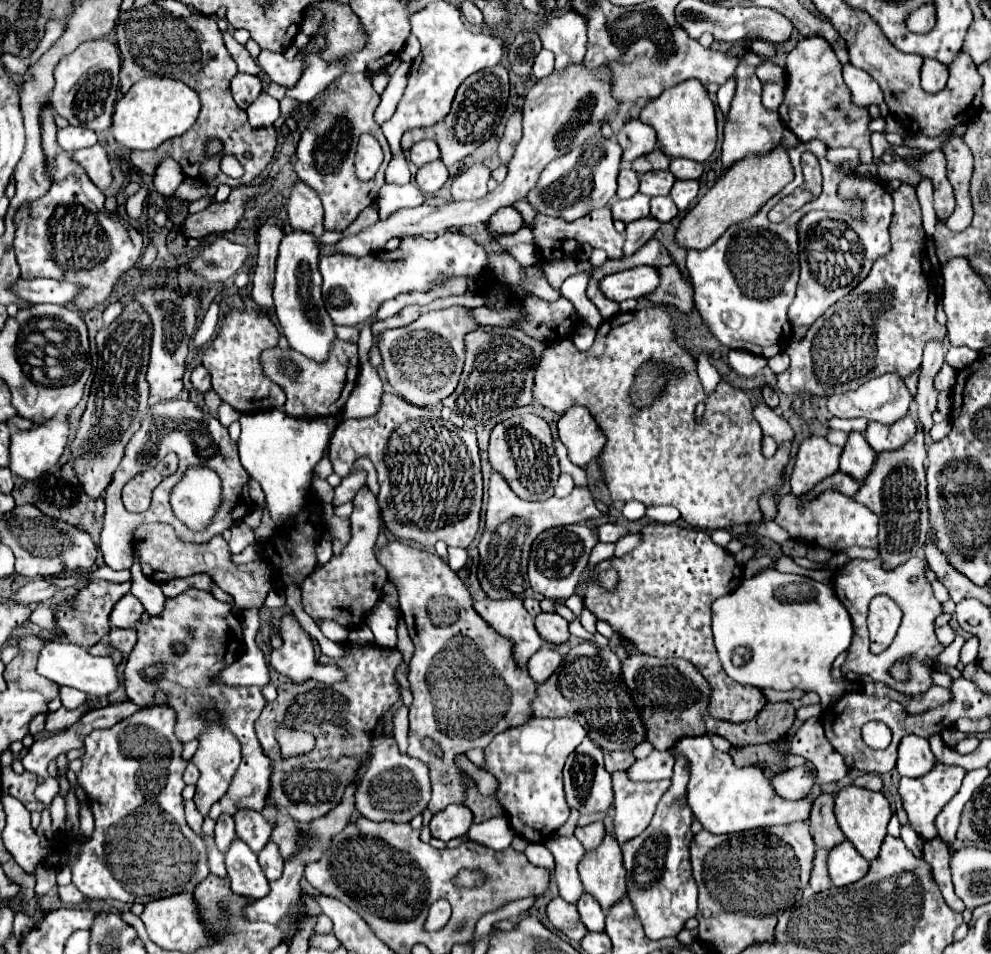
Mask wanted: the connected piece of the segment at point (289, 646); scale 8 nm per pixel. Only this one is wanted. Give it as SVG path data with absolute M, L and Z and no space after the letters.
M293 612L283 614L279 634L283 638L283 644L281 648L275 648L269 658L269 664L275 670L279 670L295 682L303 682L309 678L315 678L319 682L337 682L345 678L340 668L319 666L315 662L311 636L301 628Z

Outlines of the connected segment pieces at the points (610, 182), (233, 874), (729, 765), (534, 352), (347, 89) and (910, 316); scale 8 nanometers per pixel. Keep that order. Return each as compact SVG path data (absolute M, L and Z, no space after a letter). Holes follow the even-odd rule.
M601 134L587 140L583 146L573 148L569 154L549 164L535 190L529 192L527 200L531 206L547 216L561 216L565 220L577 220L587 212L609 204L617 190L617 172L621 164L621 146L617 140L607 140Z
M235 840L225 852L225 866L229 876L229 886L233 892L259 900L269 894L269 880L257 862L257 854L249 852L249 846Z
M707 736L679 740L669 752L675 758L683 756L687 760L687 764L689 764L687 804L689 804L693 816L711 834L729 834L729 832L741 832L741 830L753 830L753 828L763 828L763 826L789 824L789 822L795 822L795 820L807 820L809 818L809 810L811 810L811 804L813 804L813 800L809 796L805 796L805 800L797 800L797 802L789 802L789 800L779 798L773 792L773 788L769 784L769 778L759 768L739 768L739 766L735 766L733 758L727 752L717 750Z
M479 326L473 332L465 334L465 368L455 392L443 400L447 408L457 412L461 418L471 420L491 420L497 414L527 406L531 402L531 388L533 388L533 372L537 360L545 344L525 336L519 332L515 338L509 330L499 326Z
M343 74L313 102L315 118L309 122L307 130L301 134L301 140L297 144L295 172L301 182L305 182L309 188L313 188L319 194L325 208L327 232L347 230L351 222L355 222L359 212L377 200L379 188L385 182L385 168L391 160L391 152L381 128L373 122L373 112L377 104L379 104L379 94L373 90L371 80L365 74ZM363 132L375 136L385 154L385 162L382 162L378 172L369 182L359 182L353 172L355 146L357 138Z
M901 182L897 190L893 190L895 212L891 220L891 254L877 260L873 264L869 276L853 290L849 296L841 298L837 304L825 310L825 316L813 322L807 330L805 338L799 342L791 342L787 352L791 354L791 366L787 372L777 374L777 388L785 394L815 394L815 396L833 396L839 392L855 390L865 380L897 372L901 378L913 374L923 356L923 348L929 340L943 340L947 330L937 324L935 308L937 308L937 280L935 272L931 272L931 264L925 258L925 232L921 226L921 206L915 194L915 186Z

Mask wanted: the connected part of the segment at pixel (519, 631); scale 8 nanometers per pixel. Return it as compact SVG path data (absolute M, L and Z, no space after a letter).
M481 600L473 604L475 612L497 630L499 636L505 636L513 644L513 660L519 668L527 664L527 660L543 646L539 638L533 616L523 608L523 600Z

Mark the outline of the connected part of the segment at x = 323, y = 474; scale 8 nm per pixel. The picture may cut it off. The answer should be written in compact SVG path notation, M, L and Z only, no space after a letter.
M325 452L325 456L317 462L317 468L313 470L317 478L327 478L329 474L333 474L333 468L331 468L331 462L329 462L329 454Z

